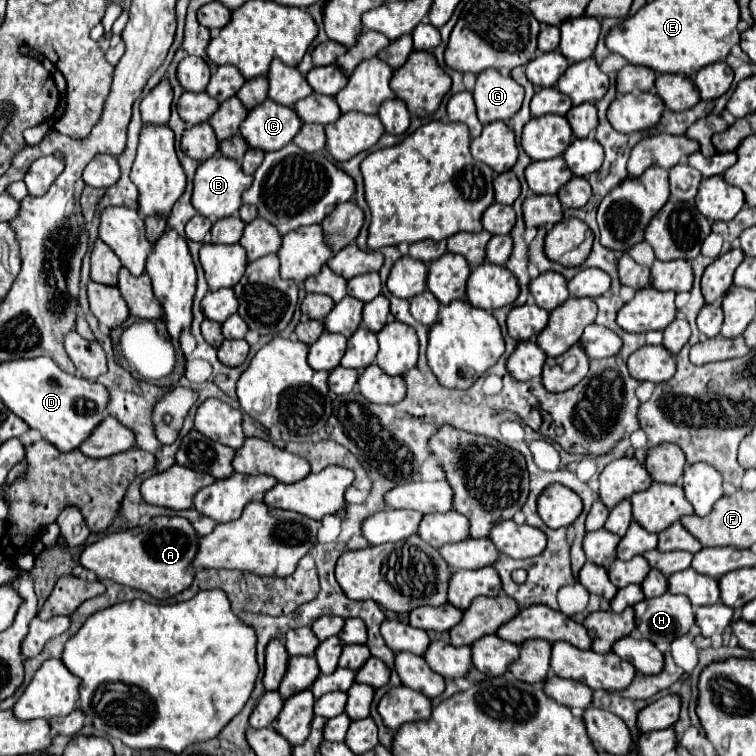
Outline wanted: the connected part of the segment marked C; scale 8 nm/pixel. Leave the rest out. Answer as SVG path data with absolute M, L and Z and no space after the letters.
M266 100L256 110L250 110L248 118L240 126L240 134L250 148L280 150L298 134L302 122L296 112L274 100Z

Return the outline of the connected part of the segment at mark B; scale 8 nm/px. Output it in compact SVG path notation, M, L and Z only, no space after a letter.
M212 156L204 162L200 162L196 176L194 176L194 192L192 192L192 206L198 210L198 214L204 214L208 220L216 222L220 218L232 216L242 206L242 194L252 186L254 178L242 172L242 166L238 160L230 160L224 156Z

